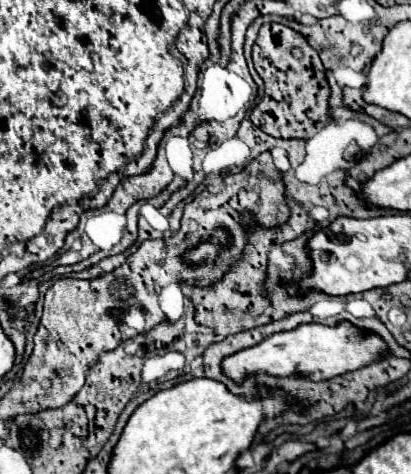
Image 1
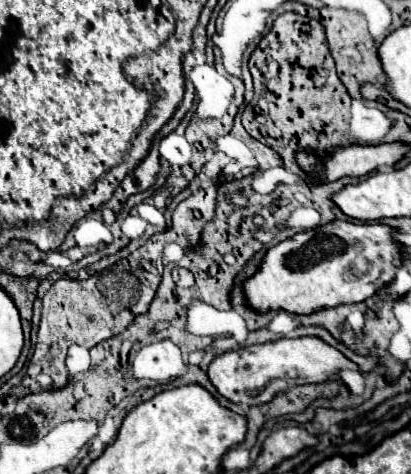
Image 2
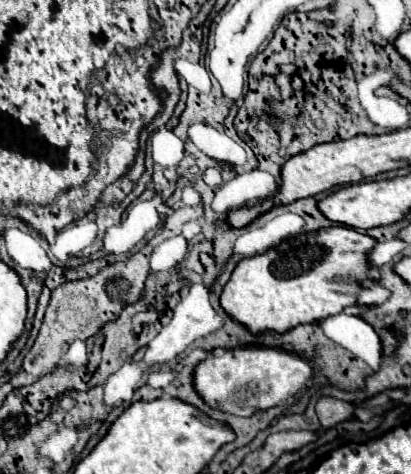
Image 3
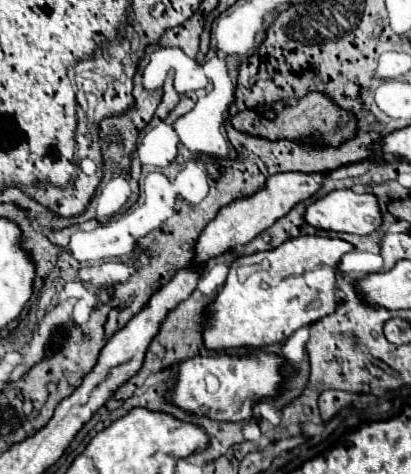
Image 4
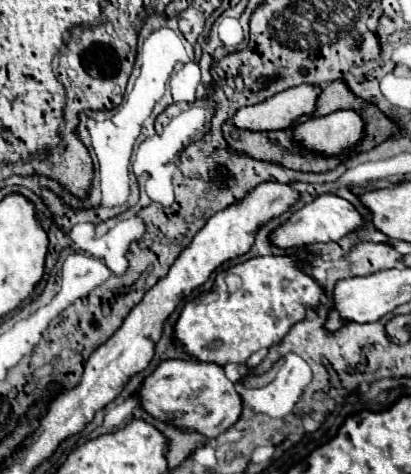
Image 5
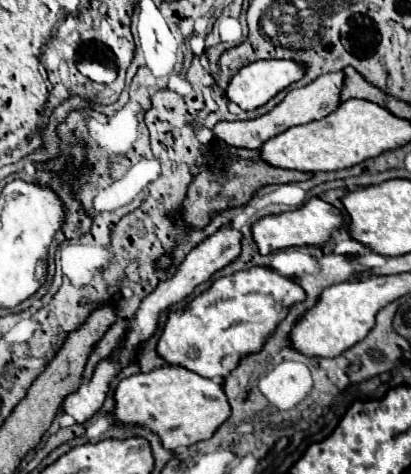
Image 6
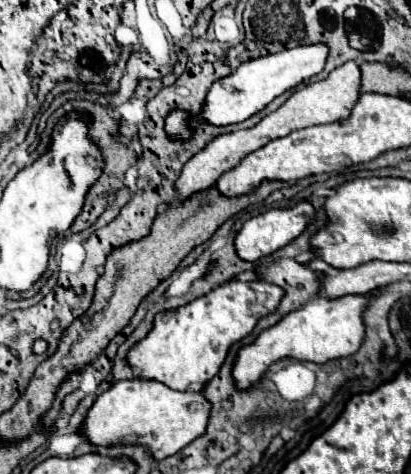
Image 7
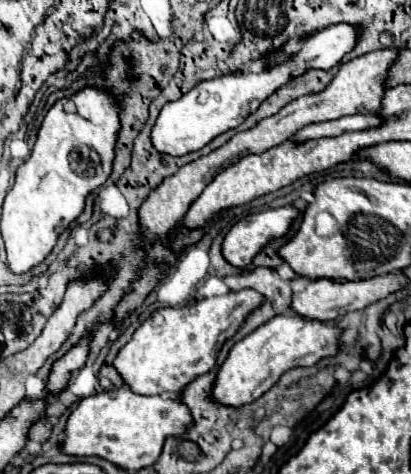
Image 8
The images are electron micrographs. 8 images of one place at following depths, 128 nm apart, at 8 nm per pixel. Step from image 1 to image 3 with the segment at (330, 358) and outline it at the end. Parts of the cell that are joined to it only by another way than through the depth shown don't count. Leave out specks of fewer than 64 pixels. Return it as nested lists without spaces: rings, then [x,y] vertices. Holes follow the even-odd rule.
[[[238,348],[202,360],[192,372],[192,384],[210,408],[248,418],[256,410],[280,406],[296,396],[310,376],[312,368],[300,356],[276,348]]]

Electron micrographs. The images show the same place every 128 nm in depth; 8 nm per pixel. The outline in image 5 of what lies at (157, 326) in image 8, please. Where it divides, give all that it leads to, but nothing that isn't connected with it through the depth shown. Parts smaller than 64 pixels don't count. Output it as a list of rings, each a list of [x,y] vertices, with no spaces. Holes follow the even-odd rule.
[[[258,256],[220,272],[212,290],[184,304],[174,324],[174,344],[198,362],[220,366],[246,364],[250,354],[278,344],[292,324],[306,318],[308,308],[320,304],[322,286],[296,266],[296,260],[304,258],[306,256]],[[232,274],[240,278],[240,286],[230,288],[226,284]]]

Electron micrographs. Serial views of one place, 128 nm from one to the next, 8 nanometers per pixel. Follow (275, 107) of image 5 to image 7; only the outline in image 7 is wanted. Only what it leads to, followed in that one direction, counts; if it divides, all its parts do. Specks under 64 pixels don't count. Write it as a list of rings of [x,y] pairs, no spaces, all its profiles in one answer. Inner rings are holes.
[[[350,60],[342,66],[338,66],[336,70],[332,70],[326,80],[308,84],[308,88],[294,92],[276,112],[262,118],[254,128],[236,130],[232,134],[214,138],[204,150],[200,150],[194,158],[190,158],[184,164],[184,168],[176,180],[176,200],[184,200],[184,196],[192,196],[192,192],[202,192],[204,188],[214,186],[216,180],[220,178],[220,174],[234,168],[244,156],[266,146],[268,142],[272,142],[276,138],[284,138],[294,130],[310,128],[316,124],[332,124],[336,120],[346,120],[350,116],[352,108],[356,106],[356,100],[360,100],[360,66],[354,60]]]

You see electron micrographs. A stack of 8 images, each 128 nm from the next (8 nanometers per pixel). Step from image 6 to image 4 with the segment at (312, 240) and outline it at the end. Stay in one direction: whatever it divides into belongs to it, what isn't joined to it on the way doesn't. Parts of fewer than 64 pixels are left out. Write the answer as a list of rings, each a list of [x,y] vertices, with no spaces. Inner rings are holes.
[[[334,190],[326,194],[324,198],[314,200],[306,212],[304,212],[304,222],[312,228],[318,230],[328,230],[328,232],[348,232],[348,234],[370,234],[374,232],[380,222],[380,210],[376,196],[372,194],[354,194],[352,190]]]

